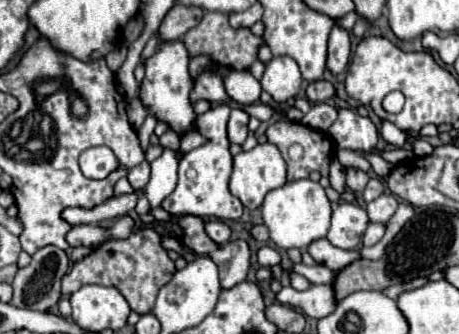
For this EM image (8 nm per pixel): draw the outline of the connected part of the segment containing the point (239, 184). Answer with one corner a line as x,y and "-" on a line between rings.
259,143
251,151
241,151
233,157
233,173
231,173
229,189
247,209
257,209
271,189
285,185
287,181
285,173
287,173
287,163
281,157
279,149
271,143

